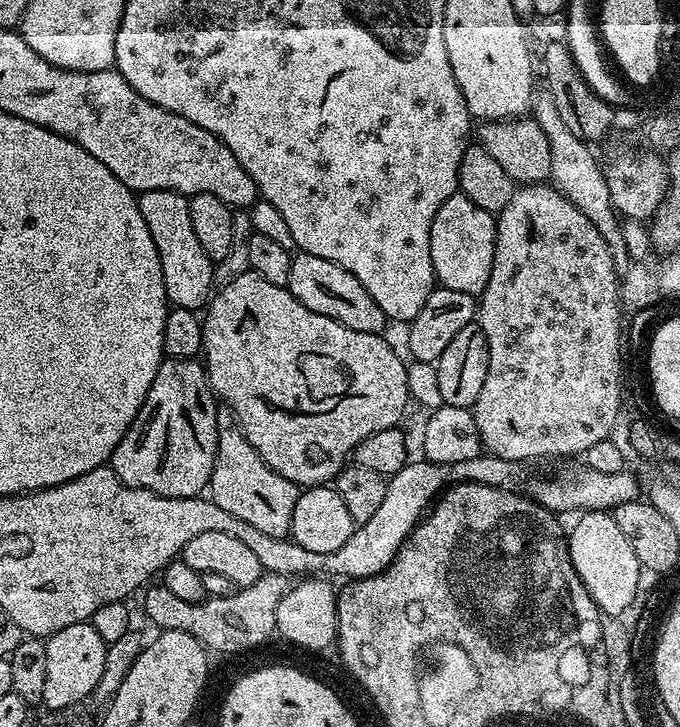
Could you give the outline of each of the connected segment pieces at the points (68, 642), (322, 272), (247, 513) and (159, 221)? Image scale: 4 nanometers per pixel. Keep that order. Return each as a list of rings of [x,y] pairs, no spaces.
[[[90,622],[66,626],[46,640],[46,687],[42,690],[43,707],[72,708],[79,700],[89,699],[102,678],[108,645],[98,638]]]
[[[297,251],[292,257],[288,292],[306,306],[306,310],[314,310],[314,314],[322,314],[326,318],[334,318],[342,326],[350,326],[350,330],[362,330],[362,334],[380,334],[385,330],[386,317],[382,306],[370,298],[366,286],[350,274],[338,262],[330,262],[330,258],[318,258],[318,254]]]
[[[226,406],[216,409],[216,457],[210,481],[210,499],[222,510],[242,518],[249,526],[255,526],[274,538],[282,539],[292,531],[294,502],[298,502],[301,489],[294,482],[282,478],[250,446],[246,434],[236,422],[236,416]]]
[[[150,190],[139,193],[138,199],[142,218],[146,218],[146,226],[150,226],[150,238],[154,238],[154,246],[158,246],[169,305],[174,308],[203,309],[214,292],[214,262],[206,250],[202,250],[198,234],[194,234],[194,226],[190,223],[189,197],[170,190]]]

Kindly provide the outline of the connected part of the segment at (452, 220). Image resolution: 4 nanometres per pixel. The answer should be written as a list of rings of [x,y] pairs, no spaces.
[[[459,190],[438,206],[430,226],[430,258],[436,279],[443,287],[462,290],[462,294],[477,298],[481,296],[486,282],[490,282],[495,249],[496,216],[493,213],[482,210],[482,206],[474,206]]]

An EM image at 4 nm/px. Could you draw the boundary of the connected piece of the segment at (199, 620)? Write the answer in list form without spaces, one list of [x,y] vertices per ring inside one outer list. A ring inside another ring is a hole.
[[[269,572],[260,576],[258,582],[241,588],[230,596],[208,596],[202,602],[182,602],[182,598],[176,597],[171,590],[166,590],[162,586],[152,587],[145,587],[142,592],[144,612],[148,615],[150,623],[157,624],[157,629],[166,632],[190,634],[194,638],[198,638],[198,642],[213,653],[225,652],[226,655],[232,656],[235,652],[248,652],[251,648],[266,643],[271,636],[274,636],[276,632],[276,611],[278,610],[278,604],[282,602],[282,598],[288,592],[290,580],[287,576]]]

